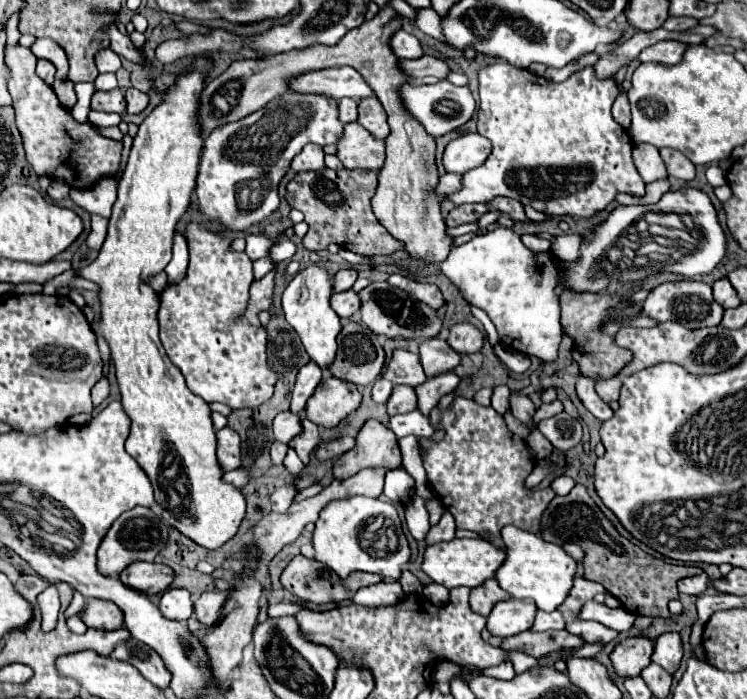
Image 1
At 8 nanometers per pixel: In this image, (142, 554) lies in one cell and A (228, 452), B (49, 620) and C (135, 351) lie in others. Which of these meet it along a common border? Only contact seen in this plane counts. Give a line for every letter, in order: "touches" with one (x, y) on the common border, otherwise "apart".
A: apart
B: apart
C: touches (165, 522)

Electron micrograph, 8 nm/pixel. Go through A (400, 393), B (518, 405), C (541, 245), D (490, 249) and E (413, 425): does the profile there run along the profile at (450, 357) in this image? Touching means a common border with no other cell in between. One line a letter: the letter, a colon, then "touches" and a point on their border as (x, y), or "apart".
A: apart
B: apart
C: apart
D: apart
E: apart

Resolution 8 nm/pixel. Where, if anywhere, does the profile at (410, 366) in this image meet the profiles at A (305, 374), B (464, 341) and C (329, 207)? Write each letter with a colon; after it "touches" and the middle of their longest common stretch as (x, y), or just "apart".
A: apart
B: apart
C: apart

